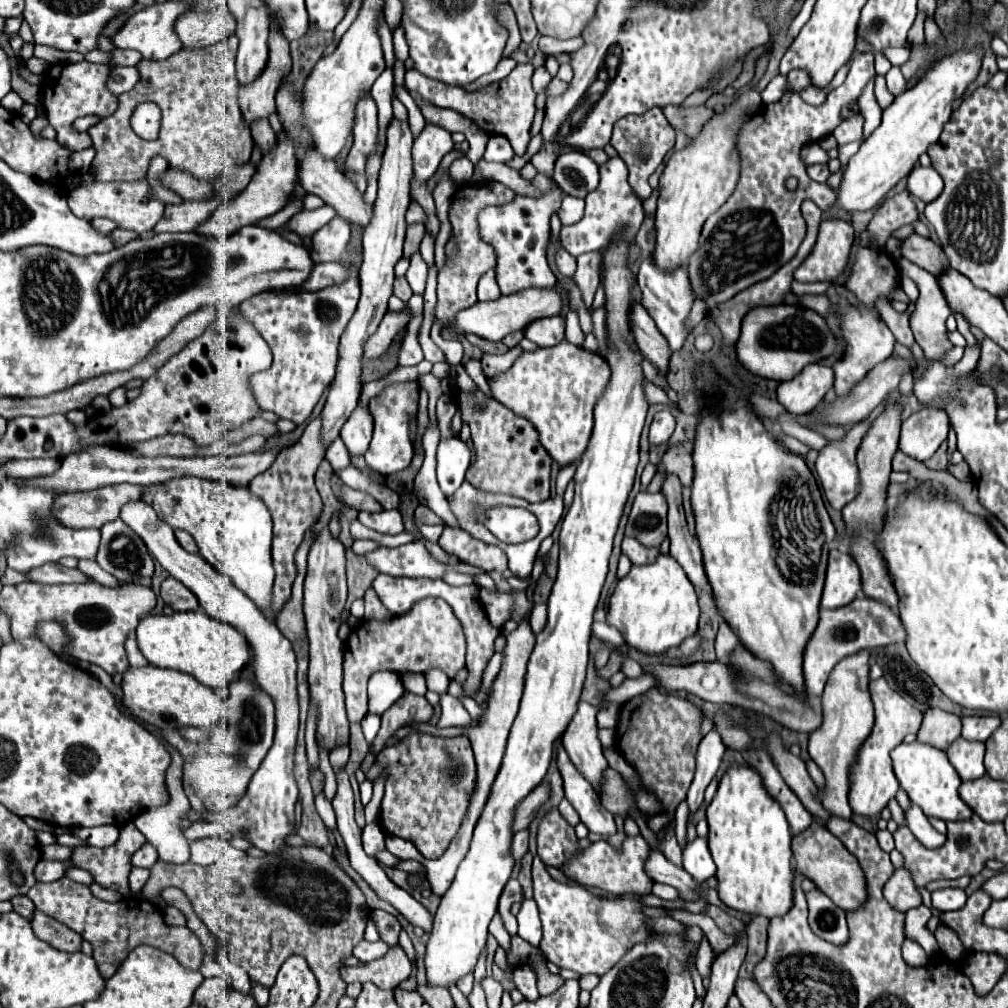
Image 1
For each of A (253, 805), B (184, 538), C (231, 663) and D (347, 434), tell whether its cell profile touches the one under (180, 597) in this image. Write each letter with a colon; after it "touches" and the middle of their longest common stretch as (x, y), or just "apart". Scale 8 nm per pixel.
A: touches (188, 588)
B: apart
C: touches (187, 610)
D: apart

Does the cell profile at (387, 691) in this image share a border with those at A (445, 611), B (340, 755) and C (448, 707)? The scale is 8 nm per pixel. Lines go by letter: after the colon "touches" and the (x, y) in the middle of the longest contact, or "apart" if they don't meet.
A: touches (370, 677)
B: apart
C: apart

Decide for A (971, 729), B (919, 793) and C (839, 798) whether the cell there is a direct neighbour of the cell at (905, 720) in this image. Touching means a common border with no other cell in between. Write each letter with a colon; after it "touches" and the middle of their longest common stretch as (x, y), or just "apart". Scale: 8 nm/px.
A: apart
B: touches (893, 765)
C: touches (860, 747)

